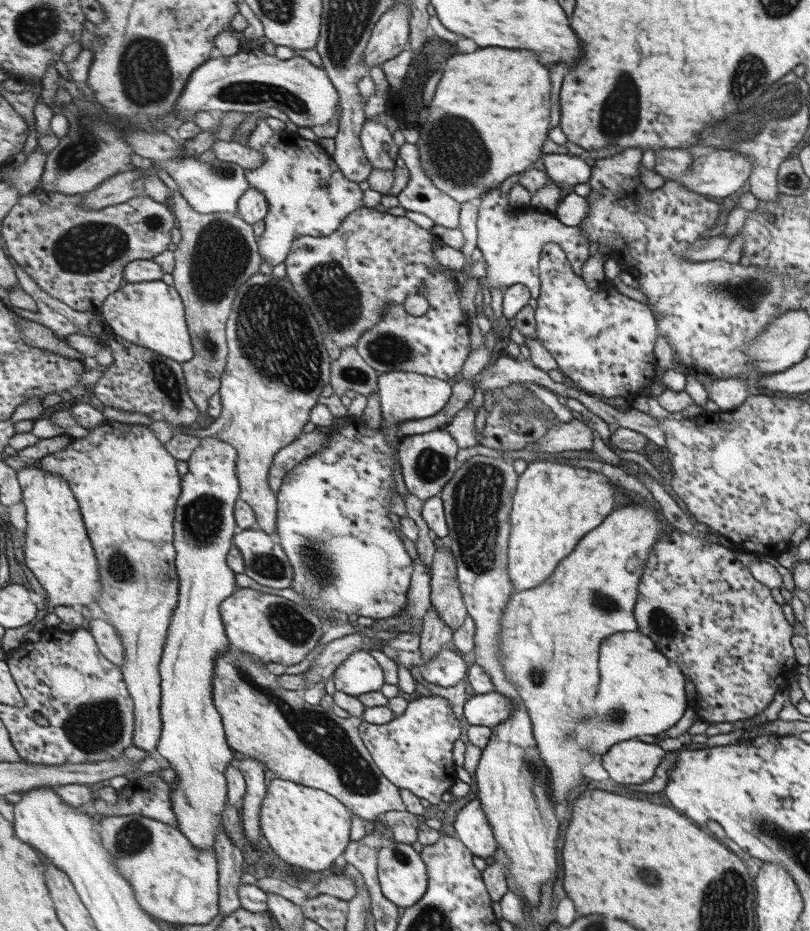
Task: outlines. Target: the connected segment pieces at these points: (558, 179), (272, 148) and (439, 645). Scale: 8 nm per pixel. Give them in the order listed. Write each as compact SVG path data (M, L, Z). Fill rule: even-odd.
M546 154L542 156L544 172L561 190L578 184L587 184L590 179L590 166L570 154Z
M267 117L260 120L248 144L265 157L262 168L247 170L247 176L251 187L266 194L270 202L270 211L265 221L267 231L259 237L259 243L263 259L273 266L287 262L298 239L303 236L333 235L364 205L364 193L358 183L344 176L340 165L334 158L330 158L328 152L320 150L320 146L314 146L310 154L300 154L300 146L288 138L290 134L280 134L280 131L272 128Z
M431 606L425 614L422 625L421 649L426 661L434 659L442 649L452 645L453 630L446 625L445 620Z

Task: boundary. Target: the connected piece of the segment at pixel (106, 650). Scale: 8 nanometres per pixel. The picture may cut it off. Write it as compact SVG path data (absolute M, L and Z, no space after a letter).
M94 619L88 622L90 632L97 637L102 653L116 665L126 665L126 643L122 642L114 624L106 620Z

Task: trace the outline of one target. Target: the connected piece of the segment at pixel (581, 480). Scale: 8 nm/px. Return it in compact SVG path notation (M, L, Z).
M532 461L522 473L513 500L514 510L510 515L512 534L509 538L509 575L514 592L518 592L542 584L554 572L558 563L576 548L580 539L600 526L614 510L616 494L612 492L610 478L602 473L560 462Z

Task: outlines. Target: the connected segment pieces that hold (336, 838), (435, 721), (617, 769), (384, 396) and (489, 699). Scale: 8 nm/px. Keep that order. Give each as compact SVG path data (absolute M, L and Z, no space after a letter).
M279 777L269 786L262 828L273 850L287 863L325 874L349 849L350 811L347 804L328 791Z
M435 695L417 696L417 699L408 703L404 714L396 715L386 724L370 724L362 721L359 726L360 738L372 753L374 763L384 775L399 789L410 790L418 798L430 801L434 807L440 804L442 794L448 792L448 788L452 788L456 780L456 766L454 766L456 758L452 758L452 746L455 746L460 734L462 734L462 728L452 712L450 702L446 698Z
M624 740L602 755L602 766L616 782L644 784L654 776L662 756L664 750L654 743Z
M404 371L379 373L377 387L382 411L382 427L387 427L390 424L399 425L399 432L400 424L402 423L410 420L429 419L430 416L437 415L440 411L444 410L446 403L452 398L453 390L453 387L446 380L440 380L434 376L426 376L422 373Z
M496 692L470 698L464 705L464 718L470 724L484 725L491 729L505 722L516 710L510 698Z

